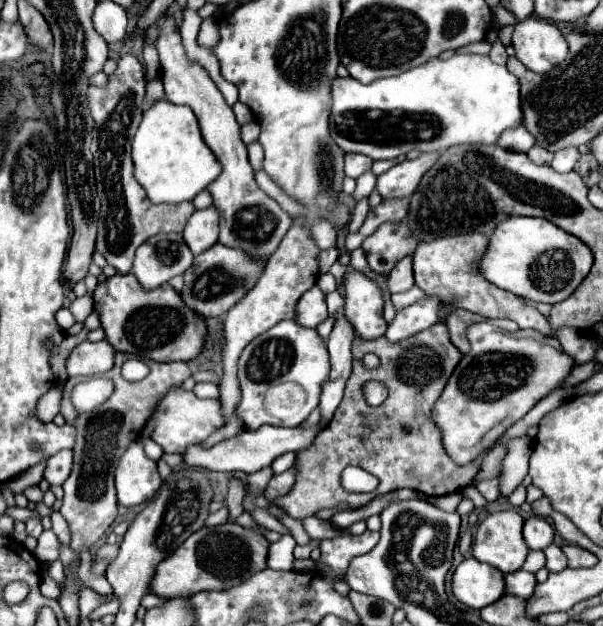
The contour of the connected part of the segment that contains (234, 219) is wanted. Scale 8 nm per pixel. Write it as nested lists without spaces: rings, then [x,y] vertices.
[[[169,17],[159,19],[159,39],[155,41],[155,47],[159,51],[161,59],[161,73],[163,73],[163,85],[167,93],[167,101],[175,105],[189,105],[199,121],[201,135],[207,143],[207,147],[215,153],[217,161],[221,163],[223,171],[221,175],[207,187],[207,191],[213,197],[213,207],[219,211],[219,243],[233,249],[243,249],[247,255],[255,259],[269,259],[287,233],[287,227],[291,225],[291,217],[279,207],[277,201],[273,201],[267,193],[263,193],[255,179],[253,169],[247,159],[247,147],[239,137],[239,123],[235,121],[235,115],[231,107],[225,103],[221,91],[215,87],[207,71],[187,61],[179,31]]]

